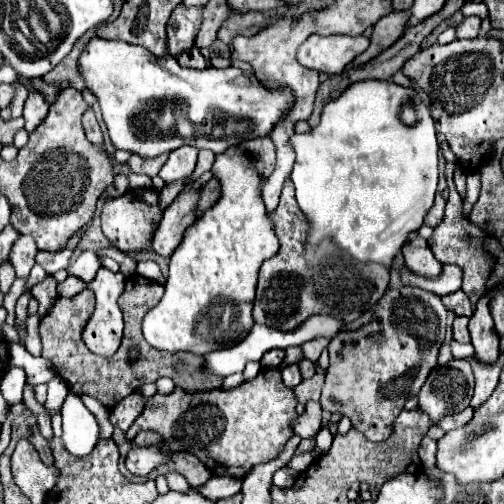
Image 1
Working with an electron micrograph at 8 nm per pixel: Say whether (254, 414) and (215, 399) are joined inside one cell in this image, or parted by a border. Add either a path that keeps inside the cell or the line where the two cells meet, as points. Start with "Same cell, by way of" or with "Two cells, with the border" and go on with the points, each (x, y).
Same cell, by way of (233, 408)

